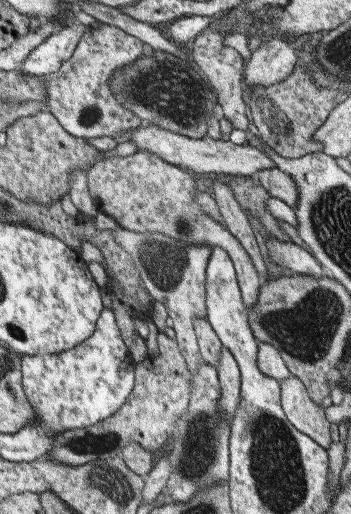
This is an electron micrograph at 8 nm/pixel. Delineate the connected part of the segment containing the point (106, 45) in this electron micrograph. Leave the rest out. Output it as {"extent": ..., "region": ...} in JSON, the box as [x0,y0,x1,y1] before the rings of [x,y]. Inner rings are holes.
{"extent":[46,24,143,139],"region":[[[105,24],[101,28],[87,26],[71,55],[71,59],[63,62],[59,71],[46,75],[48,78],[48,110],[53,113],[53,116],[57,117],[57,120],[64,125],[69,133],[84,139],[99,138],[101,136],[111,137],[113,134],[121,134],[129,130],[129,128],[136,129],[141,124],[140,117],[133,113],[131,109],[125,108],[116,99],[111,88],[111,80],[117,70],[135,63],[141,54],[143,54],[143,41],[136,36],[131,36],[123,29]]]}

